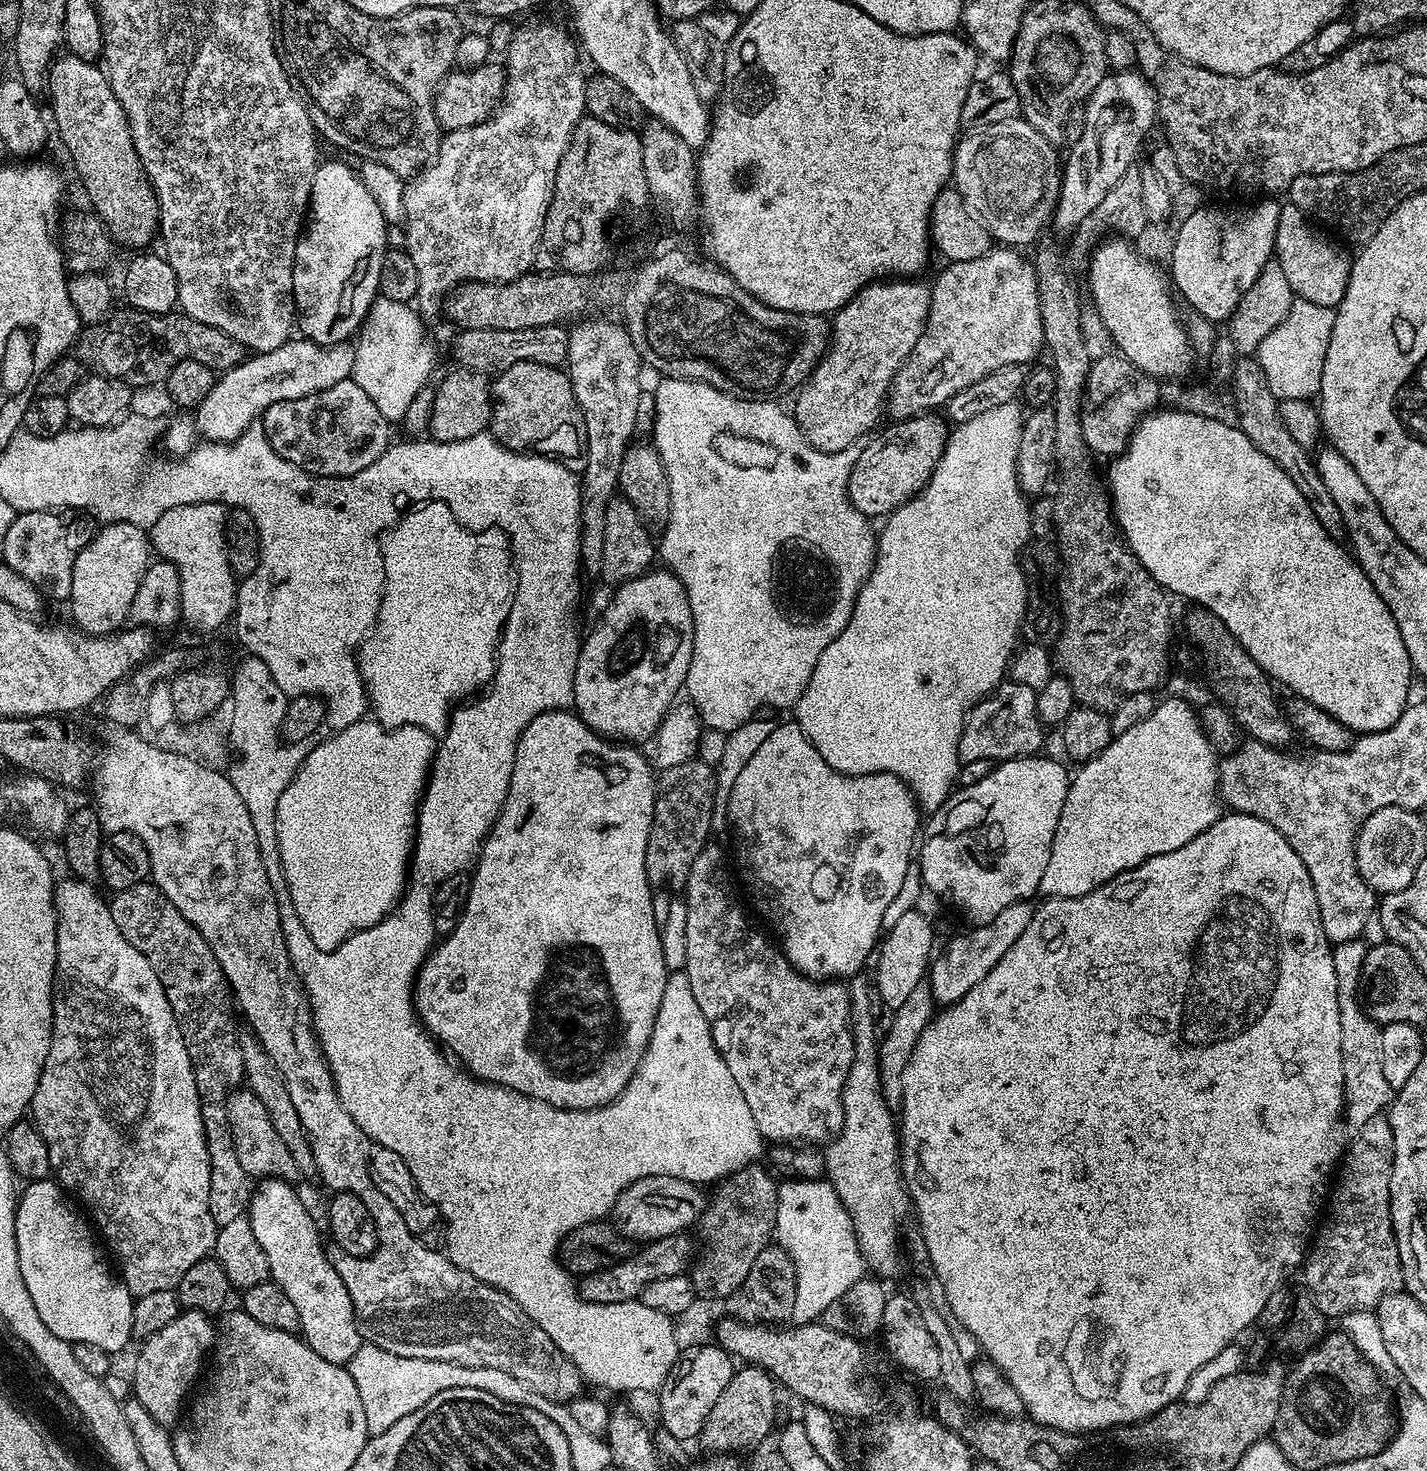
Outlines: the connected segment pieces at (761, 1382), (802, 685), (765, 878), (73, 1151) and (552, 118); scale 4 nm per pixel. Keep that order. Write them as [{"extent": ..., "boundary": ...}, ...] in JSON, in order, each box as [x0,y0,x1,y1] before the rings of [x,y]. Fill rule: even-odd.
[{"extent":[699,1366,777,1454],"boundary":[[[740,1366],[733,1371],[730,1382],[718,1402],[710,1409],[710,1418],[706,1418],[704,1429],[700,1431],[699,1443],[704,1443],[712,1454],[737,1454],[747,1448],[756,1448],[777,1427],[776,1424],[776,1388],[777,1381],[772,1373],[755,1366]]]},{"extent":[650,378,878,734],"boundary":[[[667,378],[659,382],[661,384],[654,388],[656,417],[652,419],[650,435],[653,436],[651,439],[662,458],[666,478],[670,482],[670,514],[662,528],[664,533],[658,536],[658,556],[661,561],[664,559],[663,567],[673,572],[687,590],[692,611],[692,657],[684,679],[687,699],[698,710],[704,728],[713,728],[727,734],[753,719],[763,704],[788,709],[796,705],[810,682],[810,674],[814,674],[814,666],[818,666],[818,658],[822,658],[822,650],[826,650],[826,646],[830,646],[830,642],[834,642],[834,638],[838,638],[838,634],[842,634],[850,622],[860,587],[868,581],[868,575],[876,565],[878,536],[874,528],[872,532],[873,521],[863,516],[848,497],[850,470],[854,462],[858,462],[865,441],[855,440],[846,450],[820,452],[810,446],[795,419],[789,413],[787,416],[777,401],[739,400],[727,396],[706,382]]]},{"extent":[728,722,922,980],"boundary":[[[794,722],[777,723],[776,728],[762,742],[761,748],[755,752],[754,758],[742,766],[742,774],[738,774],[738,782],[734,782],[732,791],[728,794],[728,815],[730,824],[736,827],[736,836],[740,839],[740,864],[744,867],[744,880],[752,891],[752,900],[762,915],[768,916],[770,923],[776,927],[780,935],[779,943],[782,951],[794,967],[803,976],[809,976],[811,980],[830,980],[837,978],[851,978],[861,971],[864,963],[869,963],[870,957],[877,951],[878,941],[885,927],[884,915],[888,907],[900,896],[904,888],[904,879],[908,876],[908,863],[914,860],[914,841],[922,828],[922,813],[917,805],[916,797],[893,772],[875,772],[869,776],[847,776],[830,766],[814,750],[814,746],[802,734],[802,730]]]},{"extent":[30,878,218,1297],"boundary":[[[67,878],[55,885],[52,894],[52,905],[56,907],[56,982],[52,985],[52,1041],[50,1042],[50,1054],[46,1054],[46,1066],[42,1066],[42,1078],[38,1078],[38,1090],[34,1090],[34,1098],[32,1099],[32,1107],[30,1109],[31,1123],[36,1125],[37,1130],[42,1134],[42,1138],[46,1142],[46,1150],[50,1150],[50,1166],[54,1173],[55,1179],[58,1181],[61,1189],[67,1190],[73,1197],[77,1196],[82,1203],[88,1207],[87,1215],[90,1217],[91,1223],[98,1229],[99,1235],[104,1235],[103,1243],[109,1244],[112,1247],[112,1252],[116,1255],[115,1263],[118,1265],[119,1275],[122,1277],[124,1285],[133,1297],[145,1296],[146,1294],[154,1294],[154,1290],[176,1290],[179,1289],[182,1278],[186,1274],[186,1270],[190,1270],[190,1266],[194,1266],[194,1262],[199,1260],[209,1259],[213,1255],[216,1247],[216,1234],[218,1226],[214,1222],[214,1218],[210,1214],[210,1154],[206,1146],[206,1134],[204,1133],[204,1118],[203,1110],[200,1108],[200,1095],[198,1094],[198,1086],[194,1078],[194,1070],[190,1062],[190,1054],[188,1047],[184,1041],[183,1034],[180,1033],[180,1027],[176,1021],[176,1016],[172,1012],[170,1002],[166,998],[166,990],[162,986],[162,982],[158,978],[158,974],[154,974],[154,966],[150,966],[150,962],[142,954],[142,950],[138,950],[130,942],[126,942],[126,934],[122,934],[122,930],[118,930],[118,925],[114,922],[114,914],[112,913],[109,901],[103,900],[96,893],[96,884],[79,878]]]},{"extent":[404,24,586,317],"boundary":[[[556,24],[522,29],[508,44],[504,98],[496,111],[481,124],[448,132],[431,161],[405,183],[404,243],[418,270],[416,300],[425,317],[439,317],[448,293],[462,284],[505,284],[533,271],[558,166],[577,122],[586,116],[586,76],[580,73],[577,41],[569,36]]]}]

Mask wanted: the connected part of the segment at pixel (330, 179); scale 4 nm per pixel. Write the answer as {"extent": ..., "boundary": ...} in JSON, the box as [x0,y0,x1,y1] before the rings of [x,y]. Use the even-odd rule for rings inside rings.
{"extent":[294,160,389,344],"boundary":[[[328,160],[325,164],[323,161],[314,174],[306,227],[296,241],[294,298],[299,331],[301,328],[304,331],[301,333],[315,344],[343,344],[351,341],[361,331],[368,311],[378,297],[382,262],[389,251],[388,228],[382,210],[360,180],[357,169],[352,169],[340,160]]]}

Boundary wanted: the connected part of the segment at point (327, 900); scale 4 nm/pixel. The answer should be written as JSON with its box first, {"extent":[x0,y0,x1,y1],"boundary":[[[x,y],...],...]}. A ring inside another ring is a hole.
{"extent":[276,718,437,953],"boundary":[[[365,718],[328,734],[328,737],[317,748],[309,747],[304,761],[300,763],[300,769],[296,771],[294,778],[286,786],[286,790],[282,790],[282,798],[278,798],[278,810],[276,811],[278,850],[282,870],[286,878],[286,886],[290,890],[290,902],[294,902],[294,910],[298,914],[302,926],[306,926],[306,934],[310,934],[310,942],[314,942],[314,946],[318,946],[318,950],[326,950],[331,953],[338,946],[342,946],[342,942],[346,942],[346,938],[382,922],[384,917],[400,903],[400,897],[404,894],[410,875],[410,861],[416,839],[416,814],[420,807],[420,797],[424,794],[424,786],[428,782],[428,773],[432,767],[432,760],[436,756],[437,747],[437,737],[418,726],[407,724],[401,728],[384,728],[381,724],[377,724],[375,719]]]}

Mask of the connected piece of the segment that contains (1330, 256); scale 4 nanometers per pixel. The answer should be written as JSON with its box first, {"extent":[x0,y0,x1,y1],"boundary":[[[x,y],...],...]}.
{"extent":[1274,203,1353,310],"boundary":[[[1285,203],[1278,214],[1274,259],[1282,266],[1286,282],[1299,299],[1314,302],[1314,306],[1326,306],[1335,310],[1339,308],[1348,289],[1353,257],[1347,256],[1338,245],[1323,240],[1311,226],[1309,217],[1298,210],[1298,206]]]}

